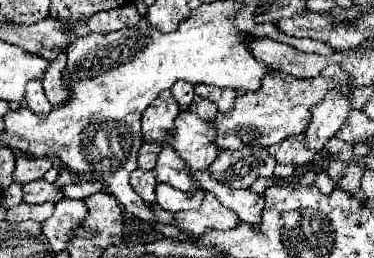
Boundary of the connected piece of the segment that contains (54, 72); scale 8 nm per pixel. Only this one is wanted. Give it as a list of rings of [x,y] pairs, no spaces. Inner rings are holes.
[[[61,49],[59,55],[53,61],[49,61],[49,69],[45,71],[45,77],[43,77],[45,95],[53,105],[59,105],[63,99],[67,99],[67,89],[61,81],[61,73],[66,67],[66,62],[67,53],[65,53],[65,49]]]

